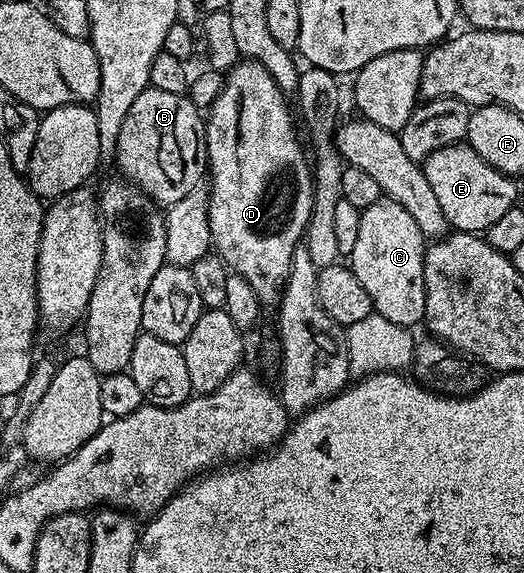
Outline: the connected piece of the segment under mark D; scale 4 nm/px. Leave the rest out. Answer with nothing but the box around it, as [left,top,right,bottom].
[204,59,312,307]

